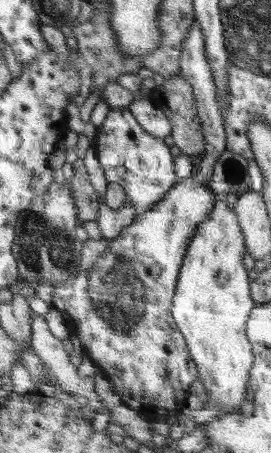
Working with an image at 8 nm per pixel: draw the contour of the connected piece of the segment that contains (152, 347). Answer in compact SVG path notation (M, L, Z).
M194 20L194 24L190 26L190 32L186 34L184 38L184 44L182 44L182 56L180 56L180 73L184 79L190 81L192 85L192 97L196 101L196 111L198 111L198 117L200 117L200 123L202 123L202 131L204 131L204 153L196 159L196 167L194 172L190 174L190 178L182 178L173 187L173 189L155 206L153 209L146 211L145 213L138 214L136 220L132 226L128 229L122 230L121 235L118 235L116 239L89 239L83 242L83 249L81 252L81 271L78 275L70 281L64 281L64 283L58 283L56 289L53 292L53 306L62 314L66 326L70 330L70 335L74 334L80 338L83 345L84 356L90 357L100 369L100 371L106 375L107 379L112 383L118 397L122 403L128 407L134 409L138 413L142 414L146 420L161 420L167 421L170 416L182 415L182 411L186 411L186 403L190 403L190 395L200 391L199 379L198 379L198 365L194 363L193 355L190 352L189 345L185 343L184 336L178 329L176 329L177 323L173 319L173 299L174 294L177 293L177 281L182 261L186 256L186 251L192 242L192 239L197 235L197 226L209 219L213 210L216 207L216 194L209 188L210 179L213 177L213 169L216 163L220 160L221 153L226 150L227 140L224 119L221 115L221 106L217 100L217 84L214 83L213 68L210 67L209 59L206 58L205 52L205 35L202 34L200 24Z

